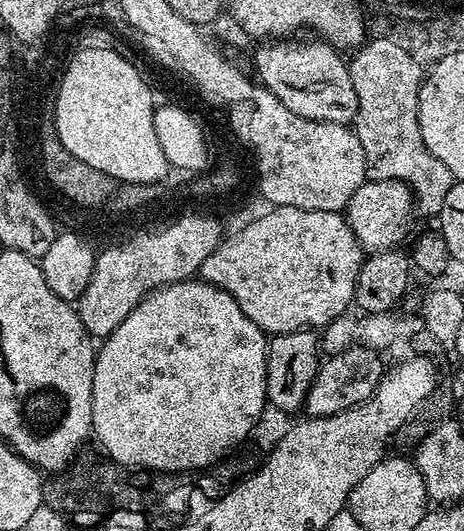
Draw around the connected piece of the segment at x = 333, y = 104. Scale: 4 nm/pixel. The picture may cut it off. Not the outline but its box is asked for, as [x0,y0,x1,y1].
[253,42,359,125]

